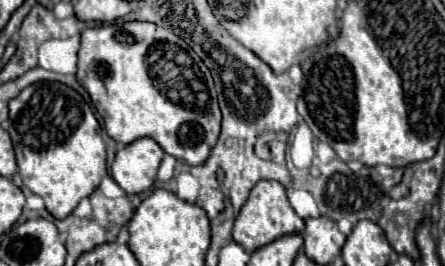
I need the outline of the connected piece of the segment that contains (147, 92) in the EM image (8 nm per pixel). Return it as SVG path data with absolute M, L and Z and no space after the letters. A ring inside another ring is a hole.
M154 23L92 27L82 33L76 79L88 91L104 119L106 133L116 143L128 145L134 139L152 137L164 153L200 165L218 139L220 109L208 67L198 57L194 67L194 59L188 53L180 55L180 49L180 37Z

